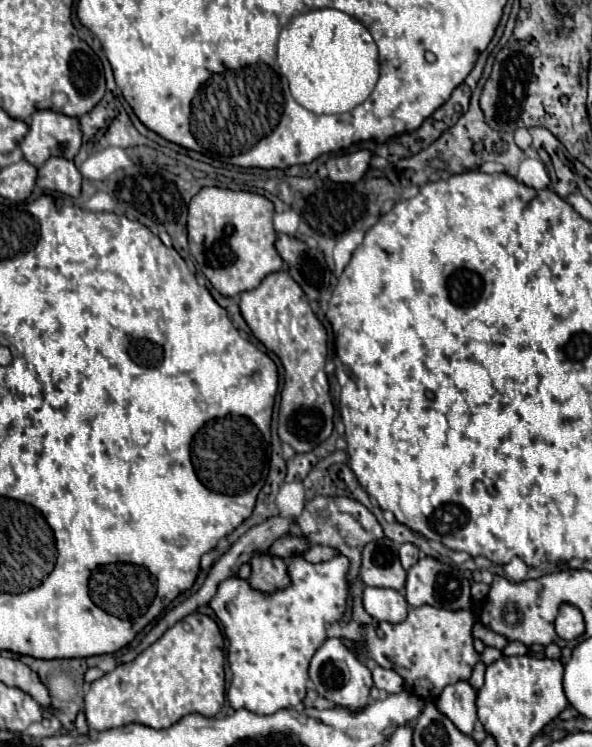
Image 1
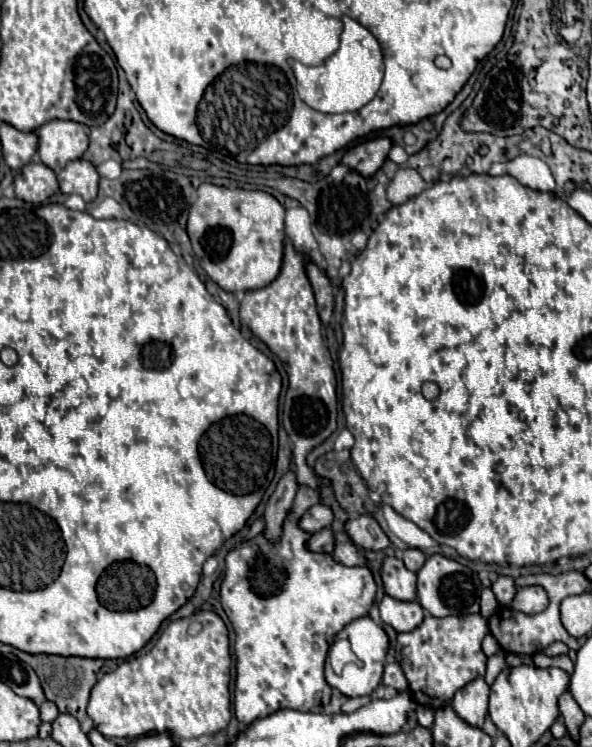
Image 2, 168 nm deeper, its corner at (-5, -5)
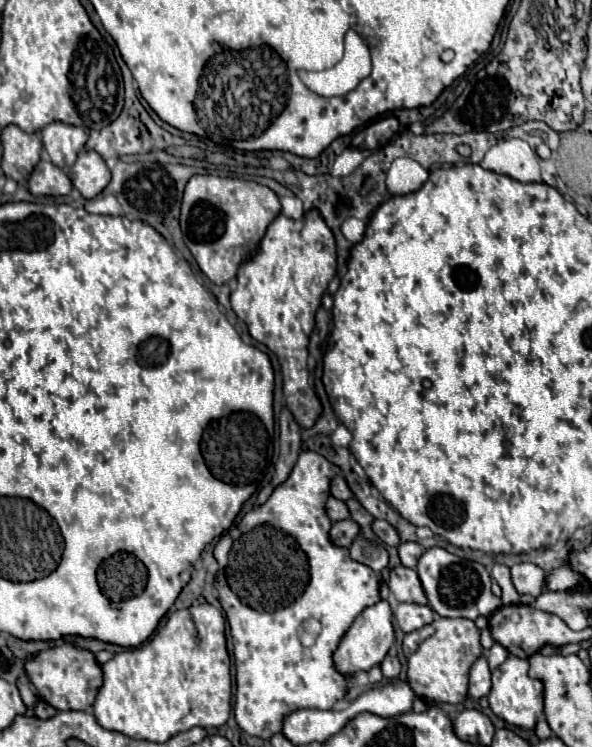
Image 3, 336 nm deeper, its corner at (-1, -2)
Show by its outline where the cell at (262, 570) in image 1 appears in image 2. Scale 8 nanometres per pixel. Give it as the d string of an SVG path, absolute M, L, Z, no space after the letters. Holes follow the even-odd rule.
M290 468L278 482L274 494L270 496L268 504L266 504L266 512L264 512L264 518L266 518L266 528L264 528L264 534L268 540L276 542L280 538L280 532L282 532L282 522L288 514L288 508L292 506L294 502L294 496L296 496L296 490L298 490L298 484L296 484L296 472L294 468Z

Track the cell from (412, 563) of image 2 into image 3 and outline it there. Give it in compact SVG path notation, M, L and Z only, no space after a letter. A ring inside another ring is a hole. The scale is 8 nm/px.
M400 543L400 545L398 545L400 561L402 561L402 565L406 565L406 567L416 567L418 557L420 557L422 553L424 553L424 549L422 549L418 543Z

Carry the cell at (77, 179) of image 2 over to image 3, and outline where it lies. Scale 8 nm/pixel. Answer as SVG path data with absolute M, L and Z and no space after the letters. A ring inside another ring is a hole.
M82 151L68 169L68 177L84 199L94 199L110 183L110 169L98 153Z

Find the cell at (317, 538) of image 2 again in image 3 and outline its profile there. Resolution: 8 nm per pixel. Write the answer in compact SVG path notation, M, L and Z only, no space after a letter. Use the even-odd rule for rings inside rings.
M352 519L336 521L330 529L330 541L338 547L348 547L358 535L358 525Z

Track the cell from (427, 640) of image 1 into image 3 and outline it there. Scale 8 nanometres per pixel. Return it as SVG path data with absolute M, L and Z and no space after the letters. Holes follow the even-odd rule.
M434 617L430 625L404 635L402 651L408 661L408 685L426 703L460 703L466 699L468 673L472 663L484 655L480 645L480 629L474 621L458 617Z

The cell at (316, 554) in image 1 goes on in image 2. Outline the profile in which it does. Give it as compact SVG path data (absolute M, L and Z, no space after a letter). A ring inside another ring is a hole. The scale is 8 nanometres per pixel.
M352 542L346 544L338 544L334 550L334 558L346 566L364 566L366 558L362 554L362 550L358 546L354 546Z

